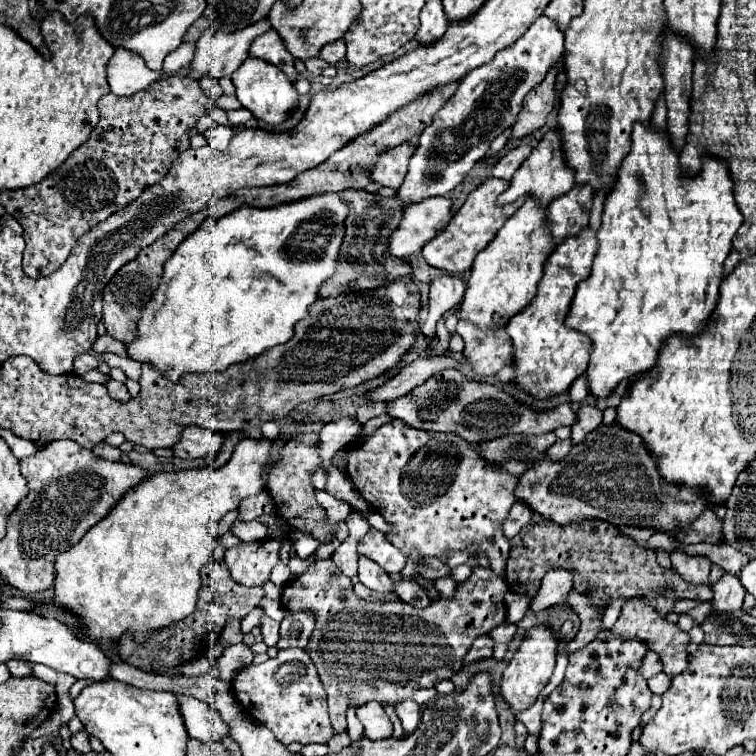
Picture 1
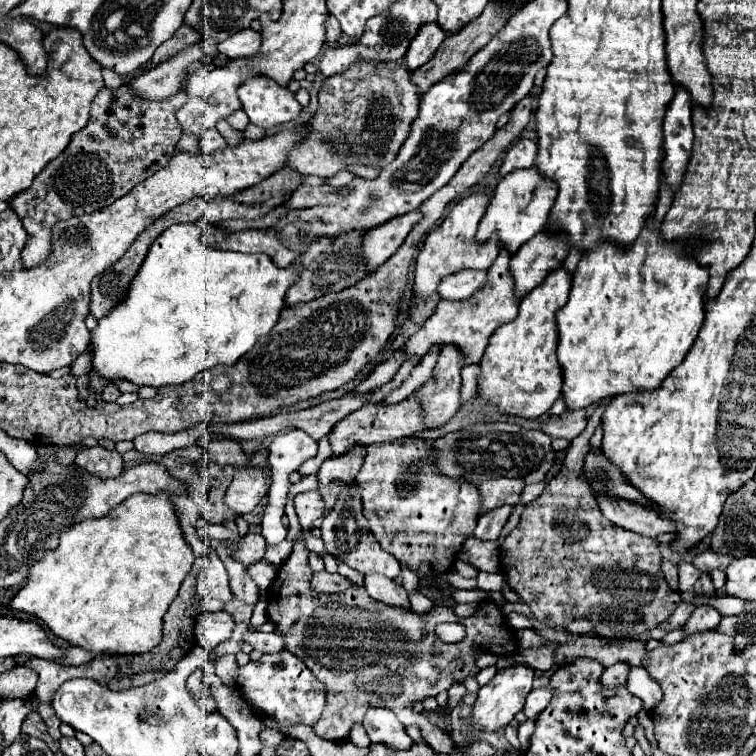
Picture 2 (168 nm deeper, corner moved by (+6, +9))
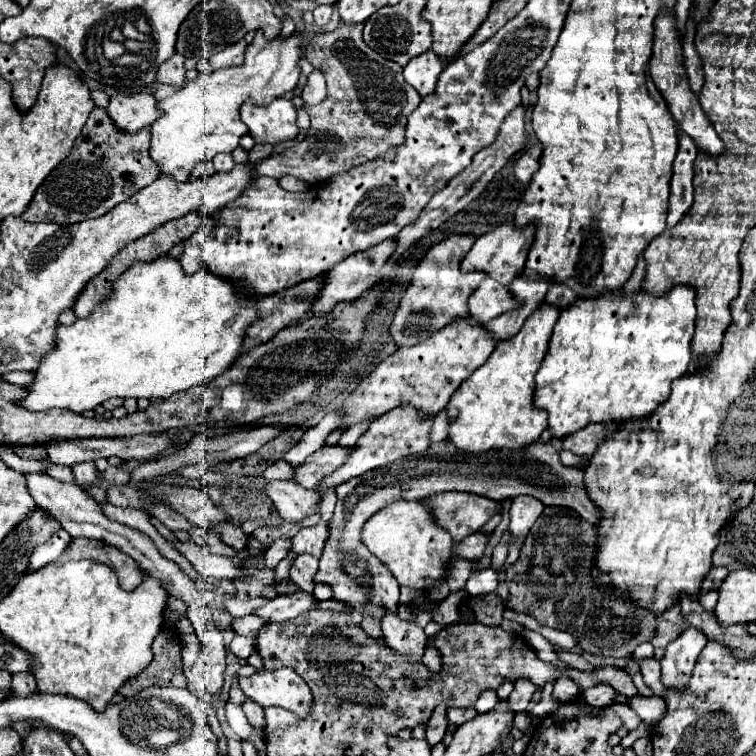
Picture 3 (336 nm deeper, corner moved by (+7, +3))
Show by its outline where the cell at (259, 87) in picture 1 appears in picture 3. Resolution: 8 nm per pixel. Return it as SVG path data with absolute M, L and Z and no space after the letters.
M277 98L267 106L241 106L241 120L247 124L249 134L257 144L279 144L297 140L297 110L291 100Z

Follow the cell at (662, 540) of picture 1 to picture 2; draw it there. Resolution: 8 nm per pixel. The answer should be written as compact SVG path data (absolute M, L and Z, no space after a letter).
M712 548L708 550L702 550L694 556L692 564L698 568L698 570L704 570L704 572L712 572L712 570L726 570L728 564L734 560L732 554L720 554L720 552L714 552Z

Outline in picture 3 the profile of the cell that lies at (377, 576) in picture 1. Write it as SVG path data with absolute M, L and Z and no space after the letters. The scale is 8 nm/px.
M385 614L381 620L381 628L385 634L385 644L397 654L405 656L409 662L421 662L427 636L423 628L417 628L415 622L405 622L399 616Z

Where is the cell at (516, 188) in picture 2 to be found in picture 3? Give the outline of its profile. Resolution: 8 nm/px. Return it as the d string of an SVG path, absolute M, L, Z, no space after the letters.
M513 222L501 224L497 228L493 228L491 232L479 236L473 244L473 248L469 250L469 254L465 256L465 260L461 262L461 268L465 272L485 272L489 274L493 280L497 280L499 284L509 286L509 280L513 280L513 276L517 276L517 272L523 272L525 266L525 256L529 252L533 244L533 226L527 228L517 228Z

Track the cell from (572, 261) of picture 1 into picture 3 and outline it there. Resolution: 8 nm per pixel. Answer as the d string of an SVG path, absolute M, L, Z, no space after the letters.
M543 302L525 322L521 332L511 340L499 342L493 356L467 378L447 404L449 436L447 440L459 450L461 456L481 456L499 448L523 448L539 440L547 428L545 412L533 408L535 372L547 352L549 336L559 318L559 310Z

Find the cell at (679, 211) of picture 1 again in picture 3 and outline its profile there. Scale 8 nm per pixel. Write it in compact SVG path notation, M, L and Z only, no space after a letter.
M675 286L671 288L665 296L651 296L647 292L637 292L635 296L625 296L621 292L605 292L599 298L593 300L577 300L575 304L571 304L569 308L561 310L561 316L555 324L551 342L549 342L549 350L543 358L541 368L537 370L535 376L535 396L533 396L533 406L547 410L549 416L549 432L553 438L563 440L565 436L585 428L591 422L625 422L625 420L635 420L635 418L643 418L643 416L651 416L657 406L661 406L669 394L671 394L671 382L675 378L679 378L681 374L689 372L689 364L691 364L691 340L693 340L693 328L695 328L695 290L693 288L685 288L685 286Z

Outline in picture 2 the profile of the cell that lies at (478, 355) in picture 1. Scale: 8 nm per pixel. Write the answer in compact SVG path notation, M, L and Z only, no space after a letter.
M446 346L446 350L440 352L432 378L414 392L424 406L426 428L438 428L446 424L460 410L462 368L462 354L458 354L454 346Z

